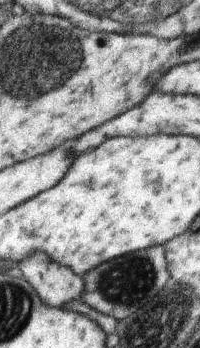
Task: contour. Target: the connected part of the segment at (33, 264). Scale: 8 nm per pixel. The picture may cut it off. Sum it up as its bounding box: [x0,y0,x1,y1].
[18,252,83,307]

